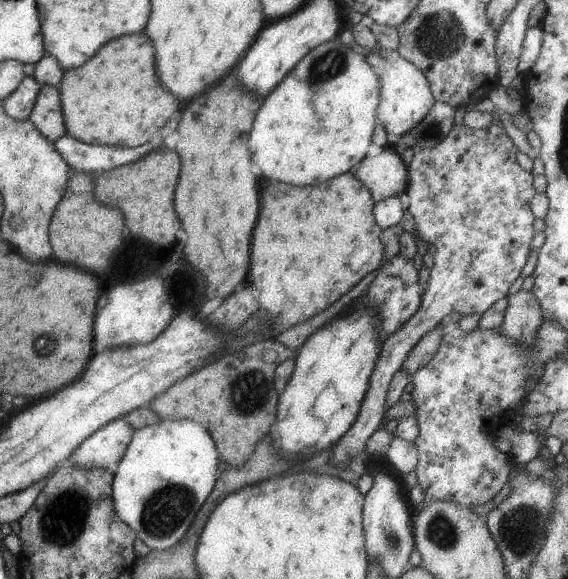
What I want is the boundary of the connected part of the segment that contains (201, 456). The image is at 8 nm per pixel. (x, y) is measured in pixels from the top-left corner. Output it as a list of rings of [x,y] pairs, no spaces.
[[[192,419],[161,420],[138,429],[113,480],[116,514],[152,550],[176,544],[214,488],[219,454],[208,429]]]

